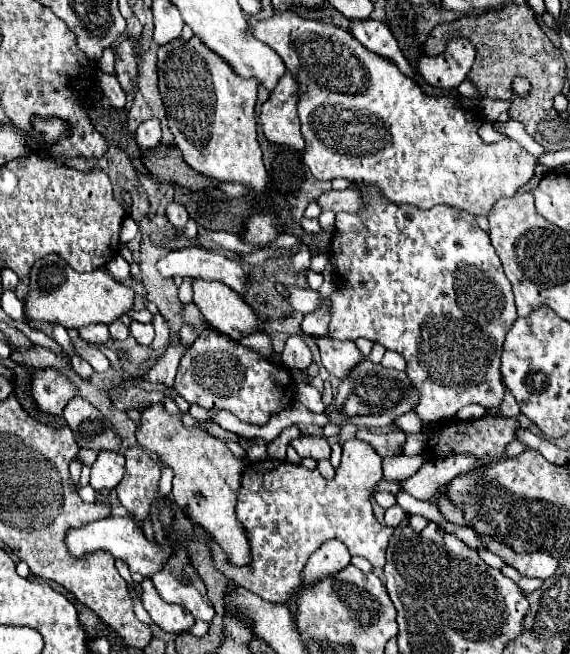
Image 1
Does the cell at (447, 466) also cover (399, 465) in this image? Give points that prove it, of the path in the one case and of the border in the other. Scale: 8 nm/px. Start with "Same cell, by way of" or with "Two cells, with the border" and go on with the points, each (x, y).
Two cells, with the border (401, 486), (403, 481), (415, 475), (433, 457)

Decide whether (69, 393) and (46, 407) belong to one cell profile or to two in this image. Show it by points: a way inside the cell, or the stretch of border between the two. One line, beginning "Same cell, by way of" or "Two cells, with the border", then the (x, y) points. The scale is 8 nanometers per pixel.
Same cell, by way of (46, 404)

